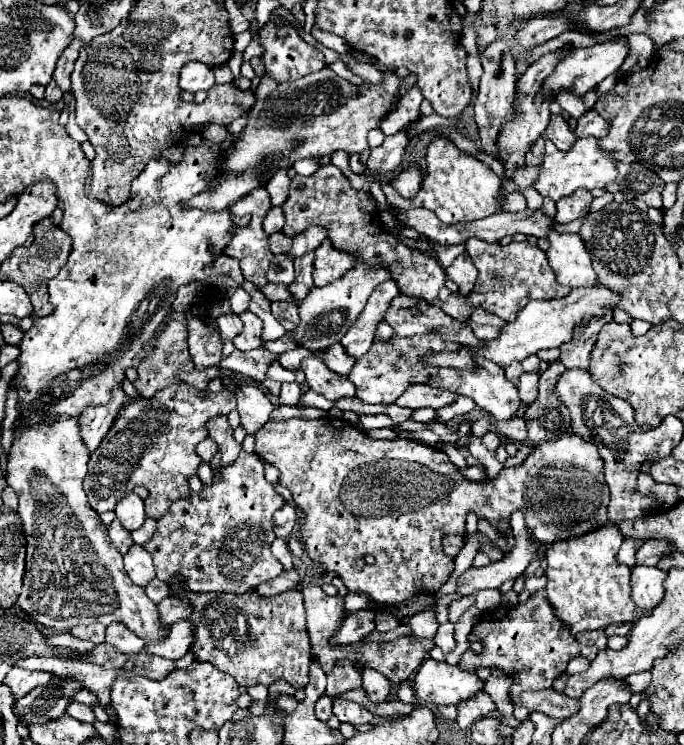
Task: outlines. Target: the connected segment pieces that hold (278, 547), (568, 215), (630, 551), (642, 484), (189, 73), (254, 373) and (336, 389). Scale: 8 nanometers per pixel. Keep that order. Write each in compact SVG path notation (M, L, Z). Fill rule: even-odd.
M275 539L273 545L271 545L271 551L273 551L273 555L281 561L281 565L283 565L285 569L293 569L291 549L289 549L289 545L287 545L285 539Z
M577 191L575 195L563 197L557 201L557 213L555 221L557 223L571 223L575 219L585 217L589 205L591 205L591 193L589 191Z
M625 541L625 543L621 545L619 553L617 553L617 561L633 567L633 565L635 565L635 553L637 553L639 547L641 547L641 541Z
M641 473L639 479L637 479L637 487L635 487L635 491L639 491L641 495L649 495L649 491L651 491L653 485L655 485L653 477L647 475L647 473Z
M191 61L191 63L185 63L183 69L181 69L181 81L179 81L179 87L183 91L189 91L189 93L197 93L197 91L209 91L209 87L215 83L215 77L213 77L213 69L207 67L205 63L199 63L199 61Z
M263 347L261 349L255 349L255 351L239 351L239 349L235 349L229 357L221 359L219 369L221 371L233 371L233 373L239 373L239 375L245 375L245 377L251 377L251 379L263 383L277 397L281 383L271 381L271 379L265 377L265 371L267 371L269 363L273 363L273 361L277 361L277 355L265 351Z
M315 353L301 363L301 369L305 371L305 379L309 387L331 401L337 401L339 397L345 395L349 397L355 395L355 385L347 377L341 377L335 371L331 371Z

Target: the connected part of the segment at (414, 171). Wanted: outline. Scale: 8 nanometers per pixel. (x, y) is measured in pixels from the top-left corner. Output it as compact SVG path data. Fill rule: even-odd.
M409 165L405 167L399 175L395 175L389 185L403 197L403 199L413 199L419 191L419 185L423 181L423 175L421 175L421 169L417 165Z

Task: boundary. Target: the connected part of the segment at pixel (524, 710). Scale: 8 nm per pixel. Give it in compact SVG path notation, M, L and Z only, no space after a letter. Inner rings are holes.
M543 689L535 691L535 693L523 693L521 695L521 703L517 703L515 711L513 711L513 717L517 721L523 721L529 717L529 713L533 709L537 711L545 711L547 715L551 717L557 717L557 719L565 719L569 715L573 715L575 711L579 711L579 699L573 699L561 691L555 691L555 689Z

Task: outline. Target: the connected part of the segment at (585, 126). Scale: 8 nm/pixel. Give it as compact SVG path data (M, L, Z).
M589 109L579 121L577 121L577 129L575 129L575 135L577 137L589 137L589 135L595 135L595 137L605 137L605 133L609 131L607 127L607 121L601 119L601 115L595 111L595 109Z

